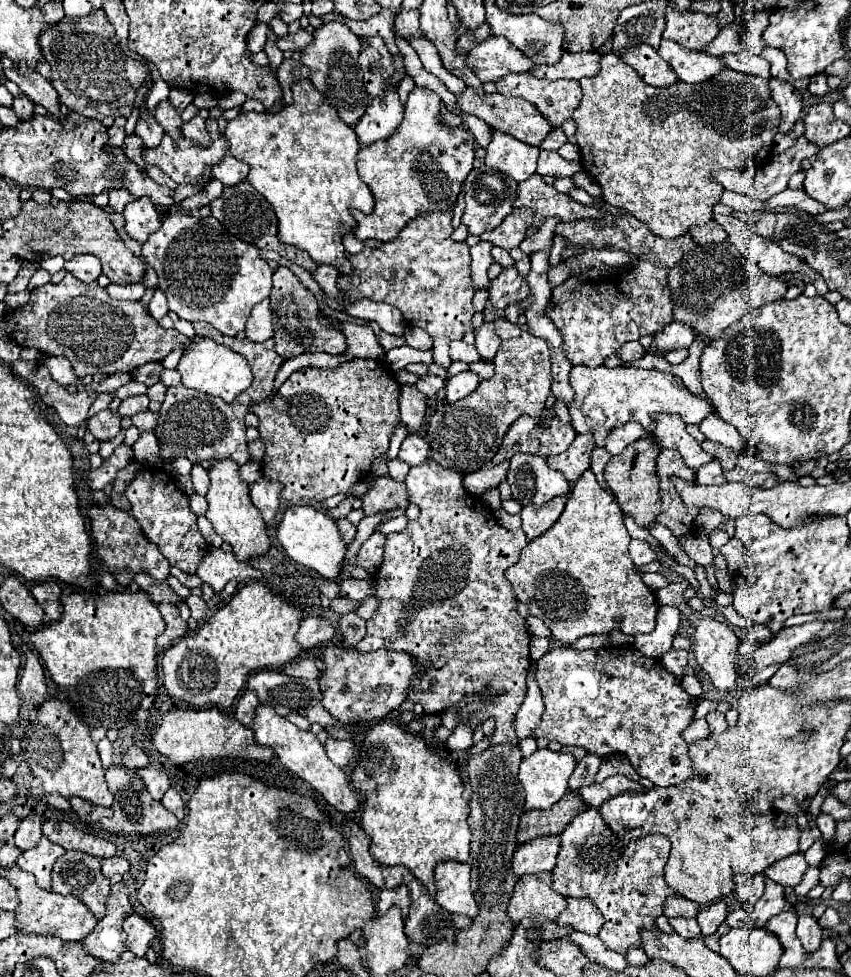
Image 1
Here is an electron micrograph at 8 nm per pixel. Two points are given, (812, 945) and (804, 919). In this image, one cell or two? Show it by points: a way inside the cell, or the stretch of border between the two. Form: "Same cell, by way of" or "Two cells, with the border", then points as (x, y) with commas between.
Same cell, by way of (807, 946)

